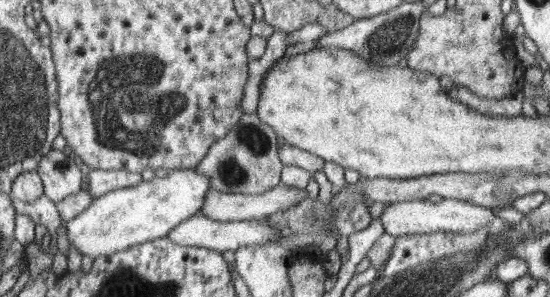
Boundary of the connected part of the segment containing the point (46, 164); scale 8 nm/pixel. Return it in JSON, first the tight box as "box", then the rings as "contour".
{"box":[36,150,82,204],"contour":[[[50,150],[36,170],[43,183],[43,193],[55,204],[80,191],[82,171],[76,161],[64,155],[64,150]]]}

